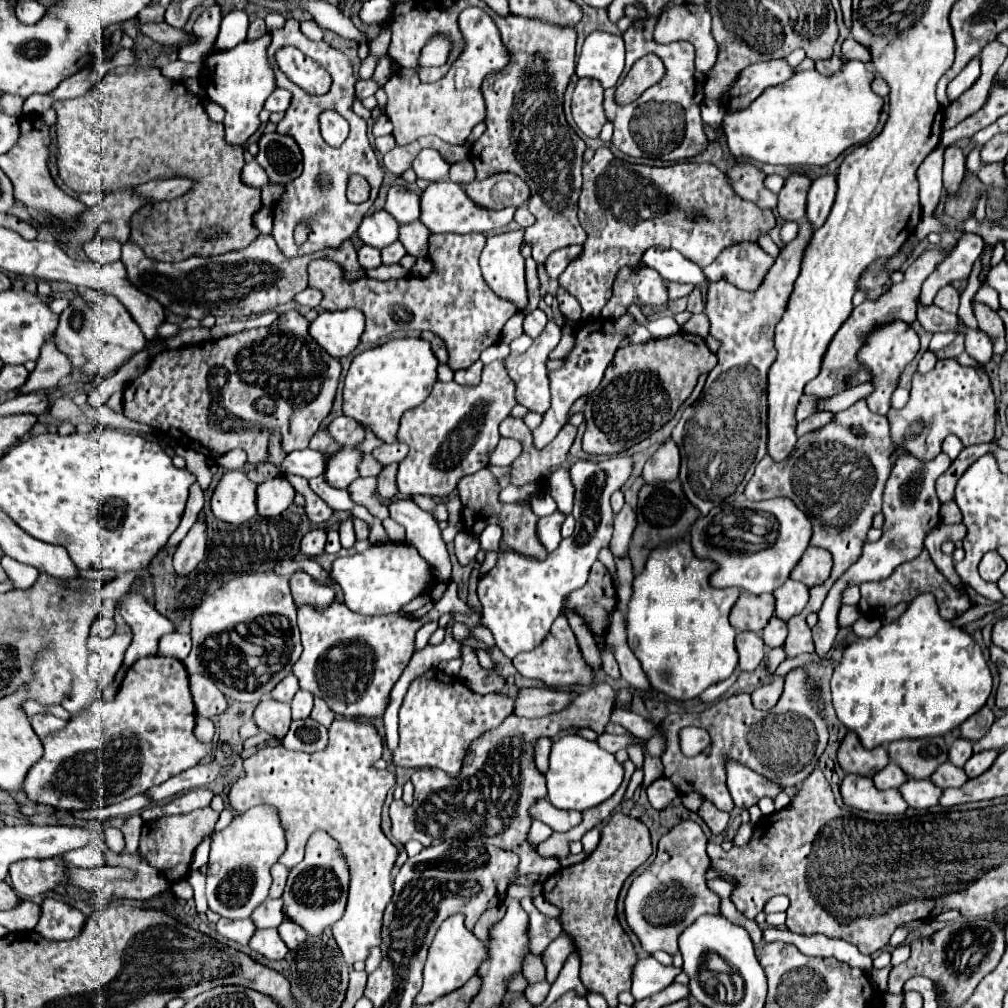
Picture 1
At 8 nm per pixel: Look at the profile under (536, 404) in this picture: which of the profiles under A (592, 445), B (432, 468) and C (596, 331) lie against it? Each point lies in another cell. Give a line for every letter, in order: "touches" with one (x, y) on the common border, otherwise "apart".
A: apart
B: touches (512, 381)
C: touches (549, 392)

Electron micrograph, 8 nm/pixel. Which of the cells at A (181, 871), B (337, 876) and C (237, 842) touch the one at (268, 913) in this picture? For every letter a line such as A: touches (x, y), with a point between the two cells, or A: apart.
A: apart
B: touches (282, 907)
C: touches (258, 906)

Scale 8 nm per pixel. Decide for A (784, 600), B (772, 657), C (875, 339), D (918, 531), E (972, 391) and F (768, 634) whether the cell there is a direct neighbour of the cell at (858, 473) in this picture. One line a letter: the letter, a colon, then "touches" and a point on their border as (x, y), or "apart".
A: touches (803, 607)
B: touches (784, 652)
C: touches (871, 410)
D: touches (841, 575)
E: touches (890, 434)
F: touches (786, 636)

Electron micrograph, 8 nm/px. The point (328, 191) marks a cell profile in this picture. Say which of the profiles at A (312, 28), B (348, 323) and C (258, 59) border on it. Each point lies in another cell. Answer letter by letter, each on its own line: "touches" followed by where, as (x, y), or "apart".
A: touches (307, 37)
B: apart
C: touches (268, 61)

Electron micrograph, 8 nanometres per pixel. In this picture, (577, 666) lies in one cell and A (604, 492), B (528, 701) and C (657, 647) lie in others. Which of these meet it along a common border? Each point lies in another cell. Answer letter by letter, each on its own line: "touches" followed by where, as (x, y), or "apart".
A: touches (541, 643)
B: touches (554, 687)
C: apart

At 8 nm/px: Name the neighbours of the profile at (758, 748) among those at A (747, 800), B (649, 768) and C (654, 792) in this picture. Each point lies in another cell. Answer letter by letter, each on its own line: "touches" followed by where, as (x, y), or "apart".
A: touches (751, 770)
B: touches (662, 766)
C: touches (672, 783)

